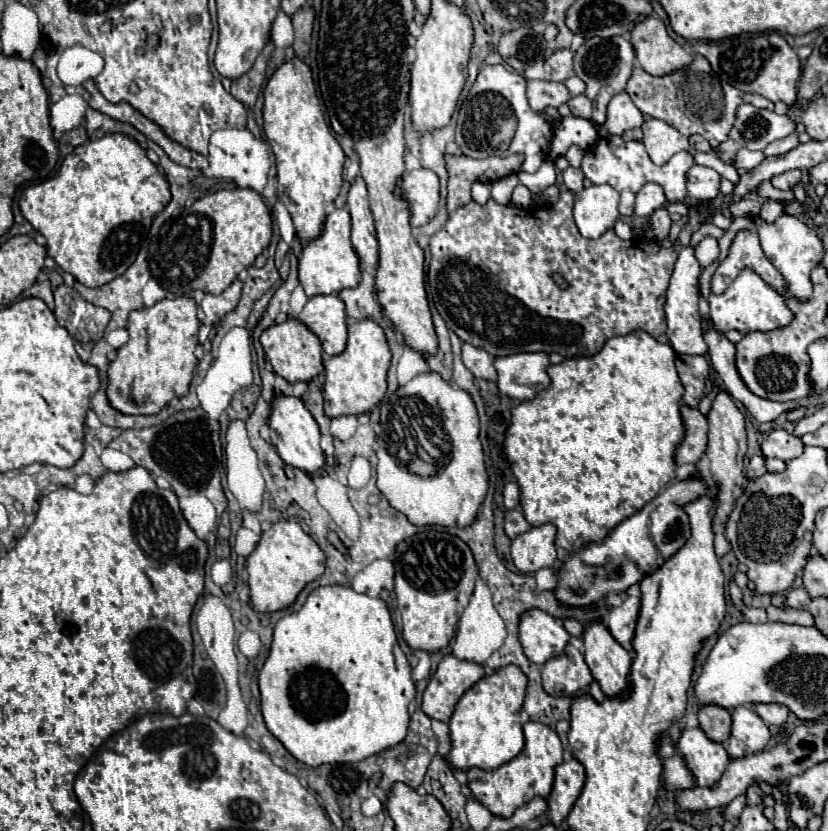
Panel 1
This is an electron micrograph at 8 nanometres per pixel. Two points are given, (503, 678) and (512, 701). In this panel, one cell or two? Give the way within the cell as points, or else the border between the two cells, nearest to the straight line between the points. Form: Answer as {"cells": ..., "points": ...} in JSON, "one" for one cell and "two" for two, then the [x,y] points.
{"cells":"one","points":[[506,688]]}

